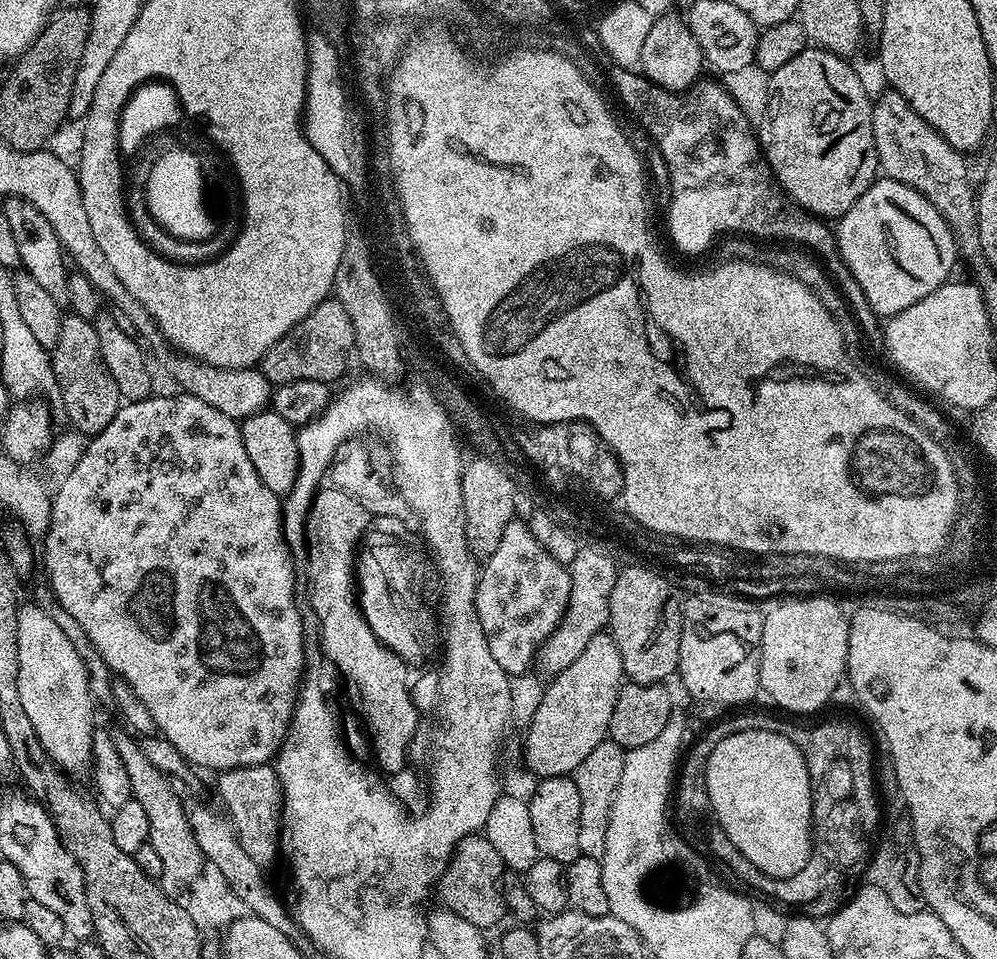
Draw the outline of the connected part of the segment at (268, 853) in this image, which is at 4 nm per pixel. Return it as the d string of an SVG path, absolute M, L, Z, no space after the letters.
M271 763L242 766L226 770L215 777L216 792L224 803L238 842L256 864L268 866L276 860L276 844L282 840L282 809L284 796L280 792L280 779Z

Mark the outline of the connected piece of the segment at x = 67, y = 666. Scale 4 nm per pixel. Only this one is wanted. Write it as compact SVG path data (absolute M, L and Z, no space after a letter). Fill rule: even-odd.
M25 603L18 614L18 698L30 717L30 722L42 742L42 750L50 756L61 772L76 778L79 772L87 773L92 763L92 691L86 682L86 666L78 659L74 645L66 634L62 634L58 622L54 622L51 611L46 607Z

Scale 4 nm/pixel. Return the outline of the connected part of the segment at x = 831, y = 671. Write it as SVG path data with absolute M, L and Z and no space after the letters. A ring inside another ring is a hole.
M809 595L807 598L788 598L777 608L767 609L764 612L764 625L762 626L762 642L760 643L760 687L763 695L768 695L780 708L785 708L788 712L816 712L832 695L836 692L840 680L845 679L848 670L848 624L845 616L845 609L835 604L832 600L827 600L824 596Z

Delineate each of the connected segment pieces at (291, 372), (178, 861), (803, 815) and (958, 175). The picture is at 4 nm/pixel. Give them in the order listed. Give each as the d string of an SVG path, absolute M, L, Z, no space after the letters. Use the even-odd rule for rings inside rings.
M335 298L322 301L302 322L298 322L265 354L258 367L273 386L286 382L313 380L331 385L348 368L348 359L354 356L354 326L350 314Z
M127 731L124 732L115 733L114 746L118 746L118 754L126 765L132 799L142 805L142 811L146 813L146 819L150 822L148 843L154 846L154 851L162 861L162 874L158 878L158 883L165 892L180 894L206 868L205 856L191 828L189 809L176 794L177 785L165 772L158 770L158 766L151 765L146 759L146 754L142 754L139 743Z
M757 728L722 738L722 742L714 746L714 754L710 754L704 781L708 787L711 815L716 815L715 823L750 862L754 862L767 875L787 880L806 866L813 846L811 780L804 755L798 746L794 746L794 742L790 742L790 738Z
M887 90L873 101L872 130L878 165L881 173L889 180L902 182L915 188L939 211L950 225L956 236L956 246L961 257L968 260L977 259L981 255L979 234L977 234L976 192L973 183L968 180L968 168L965 155L954 150L952 146L929 123L925 122L909 103L897 92Z

